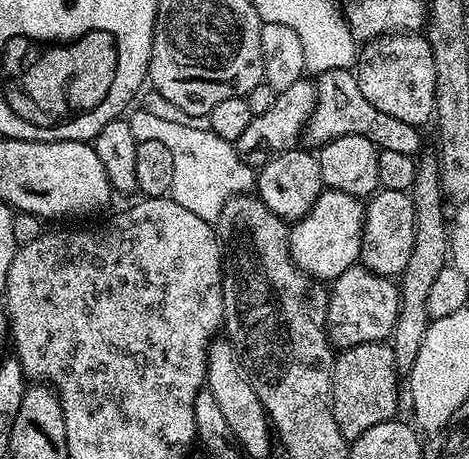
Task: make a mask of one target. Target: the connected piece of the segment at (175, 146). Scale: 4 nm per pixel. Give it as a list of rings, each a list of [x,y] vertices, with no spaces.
[[[143,110],[129,111],[126,119],[130,134],[134,134],[137,144],[142,142],[162,142],[170,149],[174,158],[174,182],[170,198],[178,206],[186,206],[198,218],[215,222],[222,214],[222,206],[230,198],[251,193],[256,187],[257,173],[253,165],[238,155],[229,141],[218,138],[212,130],[193,130],[190,126],[181,126],[179,122],[165,122],[163,118],[154,118],[154,114]]]

